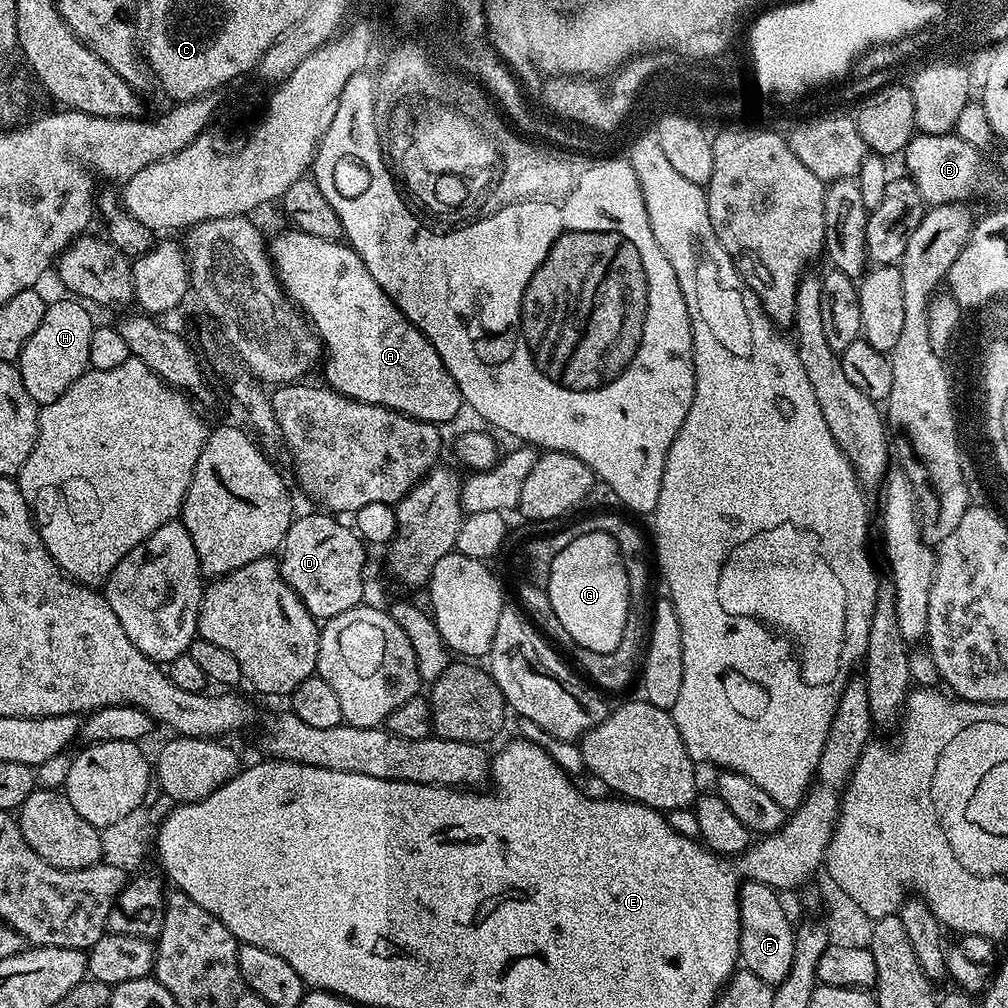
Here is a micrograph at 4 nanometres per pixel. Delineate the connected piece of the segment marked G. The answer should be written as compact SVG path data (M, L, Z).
M589 530L573 535L570 546L566 546L554 558L546 577L546 587L550 606L558 614L558 622L570 634L576 648L585 648L591 652L613 652L624 637L628 621L628 593L630 591L630 573L624 568L624 556L620 552L620 543L610 534Z

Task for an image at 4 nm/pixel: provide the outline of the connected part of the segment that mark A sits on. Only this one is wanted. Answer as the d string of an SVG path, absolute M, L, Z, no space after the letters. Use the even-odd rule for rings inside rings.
M287 230L288 232L280 232L276 237L270 240L270 259L272 266L276 270L276 278L280 282L280 287L284 289L284 293L288 299L300 310L306 317L309 325L314 329L323 351L326 355L322 360L322 369L324 368L323 383L327 387L333 388L338 394L342 394L346 398L354 398L358 402L366 402L367 404L377 404L383 408L389 408L395 412L406 414L415 420L425 420L437 426L444 426L447 420L452 420L459 414L462 409L462 401L460 391L458 390L458 382L454 382L454 378L450 374L450 370L446 370L446 366L442 362L442 358L438 354L438 350L434 350L434 346L427 338L413 326L406 318L406 314L402 314L402 310L398 310L390 297L382 290L382 286L378 286L378 282L374 282L374 278L370 278L370 270L366 270L366 266L362 262L362 258L351 246L339 240L327 240L326 238L314 238L314 234L306 234L305 232L297 232L295 230Z

